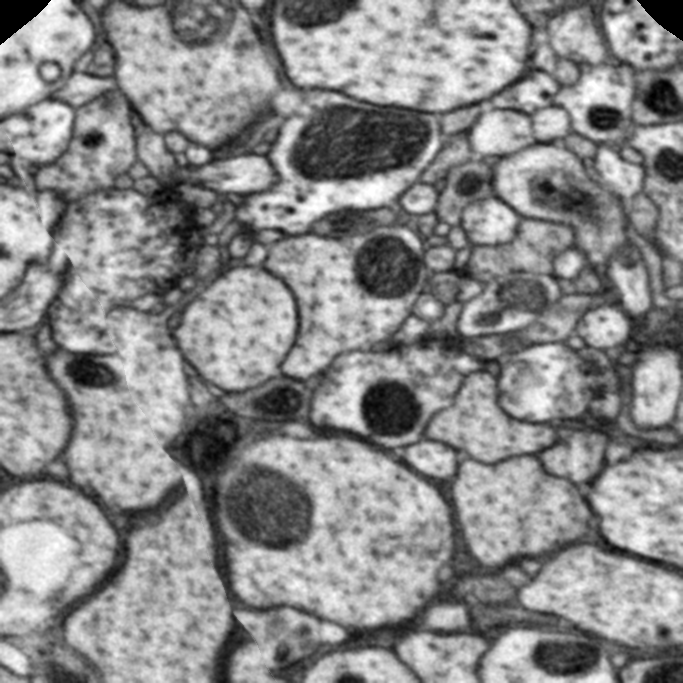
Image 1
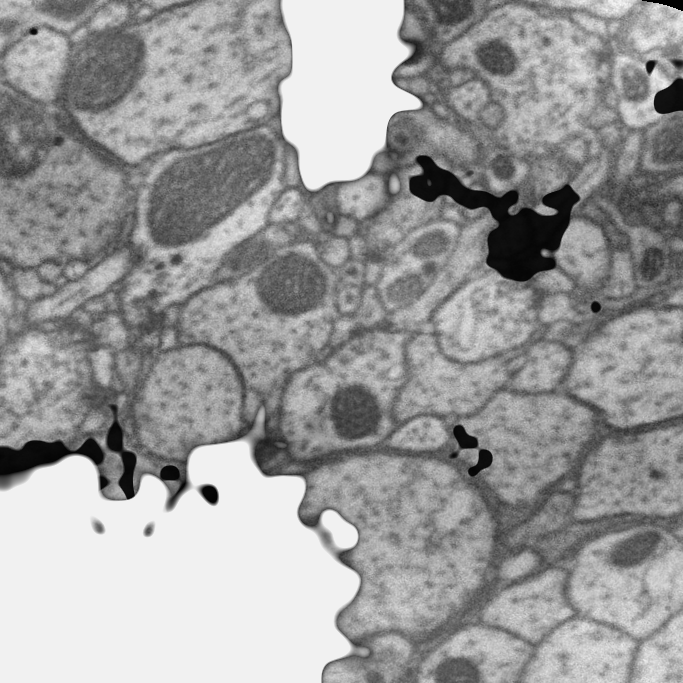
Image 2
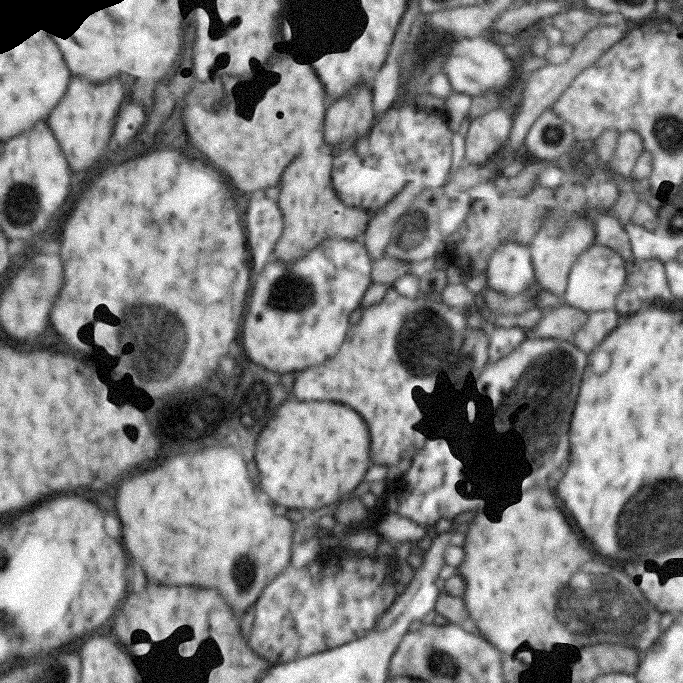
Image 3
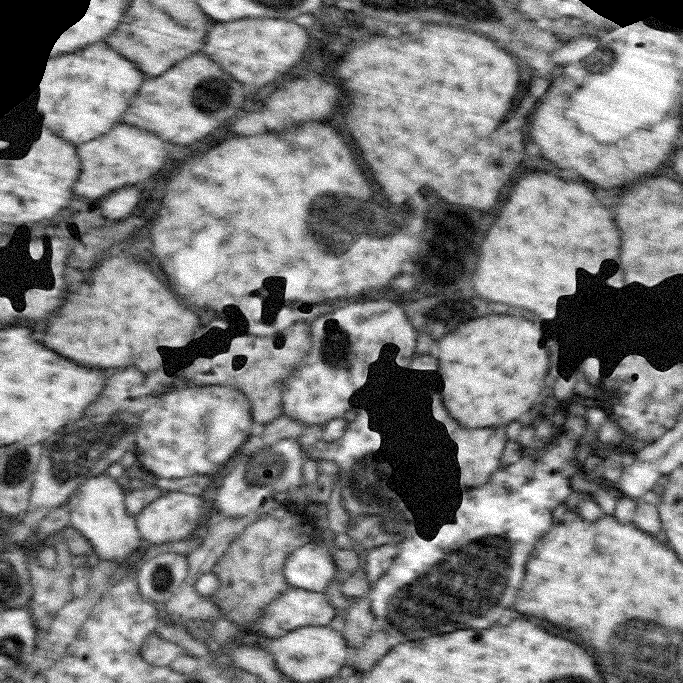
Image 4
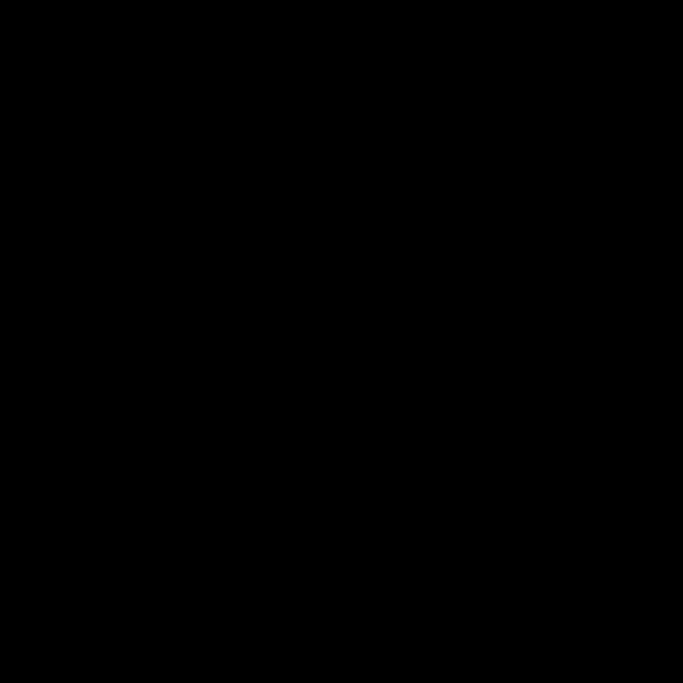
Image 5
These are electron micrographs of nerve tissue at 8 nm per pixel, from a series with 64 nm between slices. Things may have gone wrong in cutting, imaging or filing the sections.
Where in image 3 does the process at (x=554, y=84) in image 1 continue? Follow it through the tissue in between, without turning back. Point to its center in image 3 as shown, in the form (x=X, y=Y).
(x=646, y=283)

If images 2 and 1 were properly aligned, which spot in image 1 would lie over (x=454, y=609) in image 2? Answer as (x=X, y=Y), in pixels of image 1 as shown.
(x=382, y=632)

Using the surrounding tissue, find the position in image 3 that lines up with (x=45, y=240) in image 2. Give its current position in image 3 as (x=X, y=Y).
(x=492, y=583)

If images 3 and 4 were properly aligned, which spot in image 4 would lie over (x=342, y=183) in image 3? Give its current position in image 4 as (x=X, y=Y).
(x=220, y=398)

